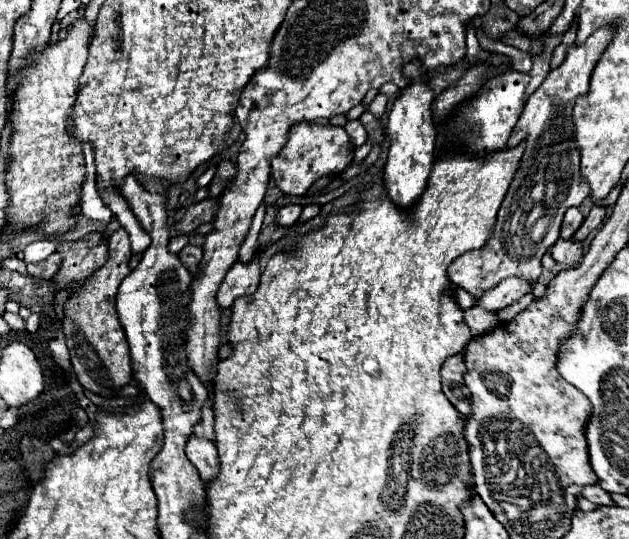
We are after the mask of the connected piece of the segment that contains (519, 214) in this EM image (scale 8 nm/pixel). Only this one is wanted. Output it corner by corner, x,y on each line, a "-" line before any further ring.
612,28
596,30
584,44
570,46
564,64
552,70
542,86
528,98
528,104
512,130
506,148
526,142
518,172
498,210
488,242
474,252
466,252
448,266
448,278
454,286
464,288
472,298
480,298
486,290
504,278
518,276
536,282
542,272
542,256
560,238
560,224
570,206
580,206
588,198
588,184
580,180
580,150
576,148
572,110
580,96
588,94
588,80
598,56
612,38

